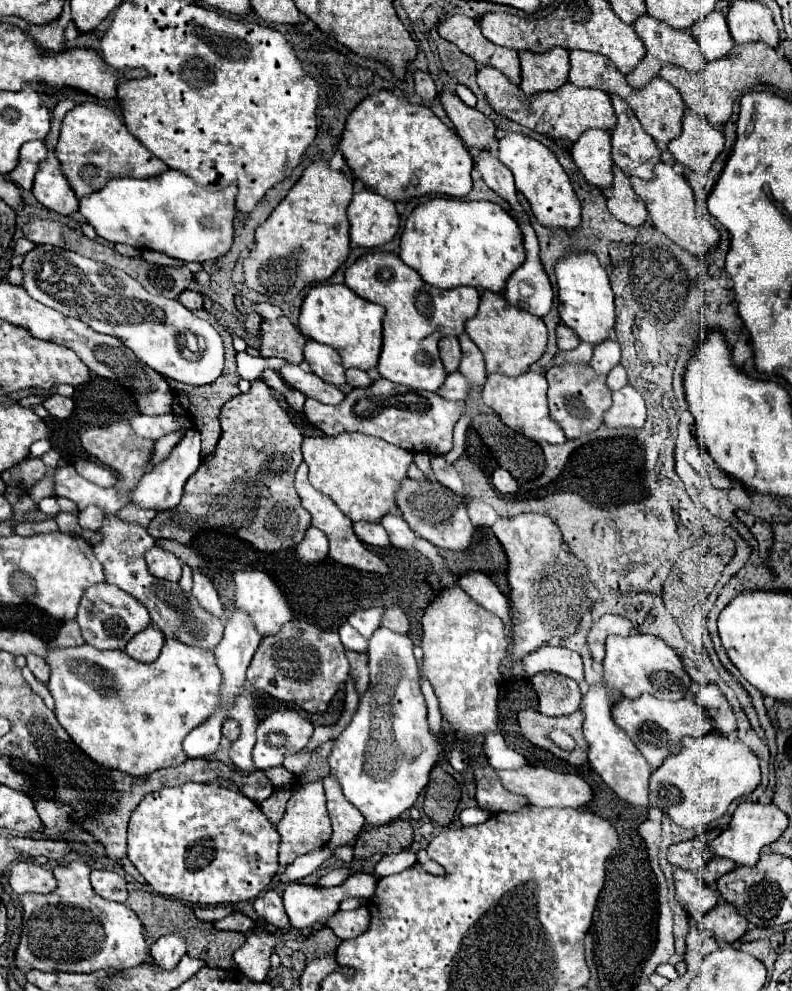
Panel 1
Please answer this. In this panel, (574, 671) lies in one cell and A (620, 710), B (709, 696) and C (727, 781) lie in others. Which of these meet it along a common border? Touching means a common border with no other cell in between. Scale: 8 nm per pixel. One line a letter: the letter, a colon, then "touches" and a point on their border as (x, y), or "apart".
A: apart
B: apart
C: apart

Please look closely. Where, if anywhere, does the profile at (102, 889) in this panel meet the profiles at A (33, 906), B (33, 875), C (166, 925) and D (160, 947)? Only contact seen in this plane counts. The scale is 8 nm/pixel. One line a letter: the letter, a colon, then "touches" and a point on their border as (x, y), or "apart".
A: touches (100, 895)
B: apart
C: touches (128, 893)
D: apart

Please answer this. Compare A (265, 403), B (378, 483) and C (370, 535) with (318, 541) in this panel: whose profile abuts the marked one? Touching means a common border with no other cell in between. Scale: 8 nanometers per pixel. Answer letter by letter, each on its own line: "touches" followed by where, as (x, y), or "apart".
A: touches (303, 537)
B: apart
C: apart

